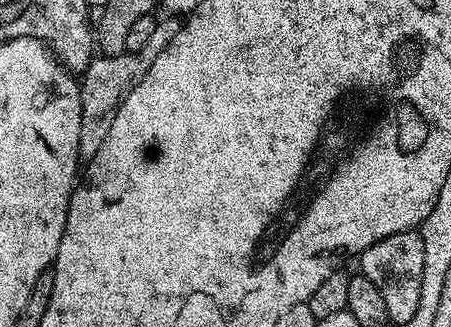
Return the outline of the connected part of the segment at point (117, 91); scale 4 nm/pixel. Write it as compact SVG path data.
M176 18L168 19L172 20L161 19L157 23L154 34L150 34L150 38L146 41L146 46L142 46L142 50L138 50L137 52L123 52L117 56L97 55L90 62L88 69L82 74L82 79L80 80L82 138L78 138L78 150L80 151L81 161L90 161L94 158L94 154L98 154L98 150L102 147L102 142L106 142L106 134L110 131L110 126L114 122L114 114L118 114L118 106L130 94L130 90L134 90L134 86L138 86L138 82L142 82L142 78L146 78L146 70L150 70L154 58L158 58L158 54L162 54L166 50L166 46L170 46L174 34L178 34L181 21Z

